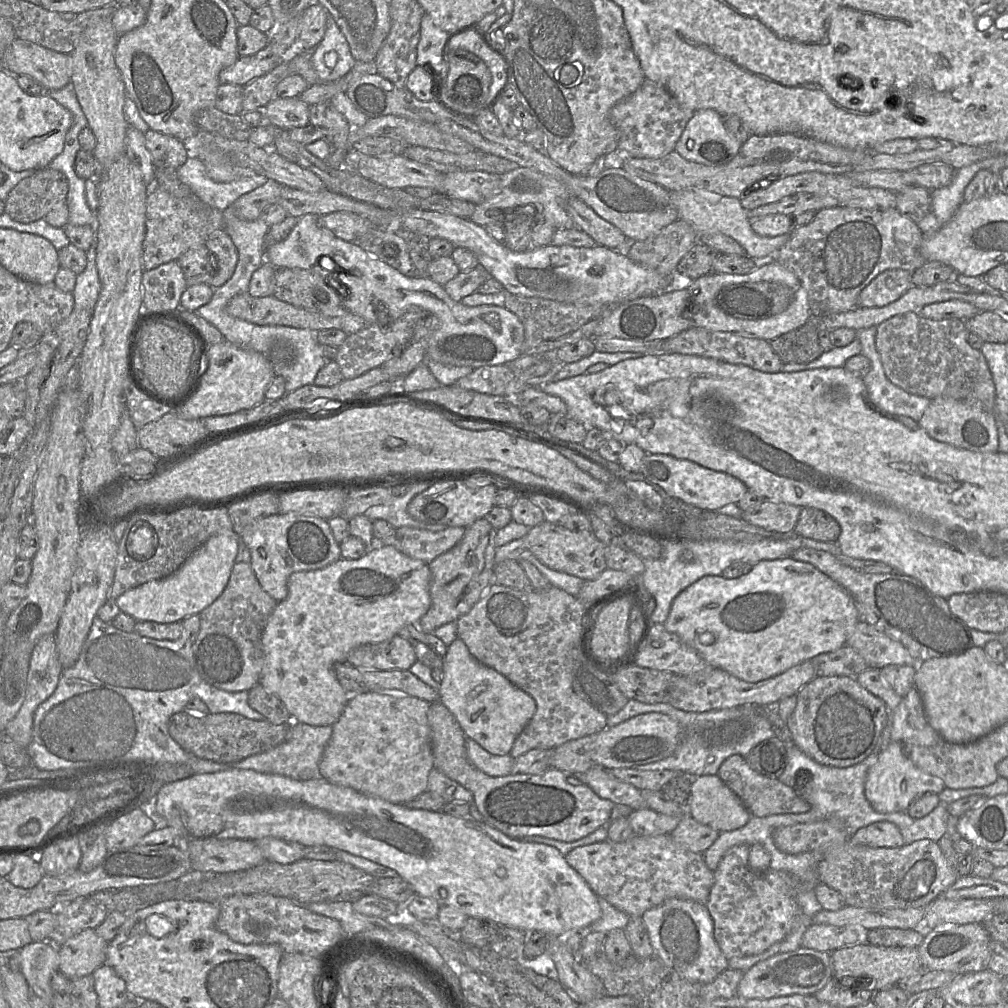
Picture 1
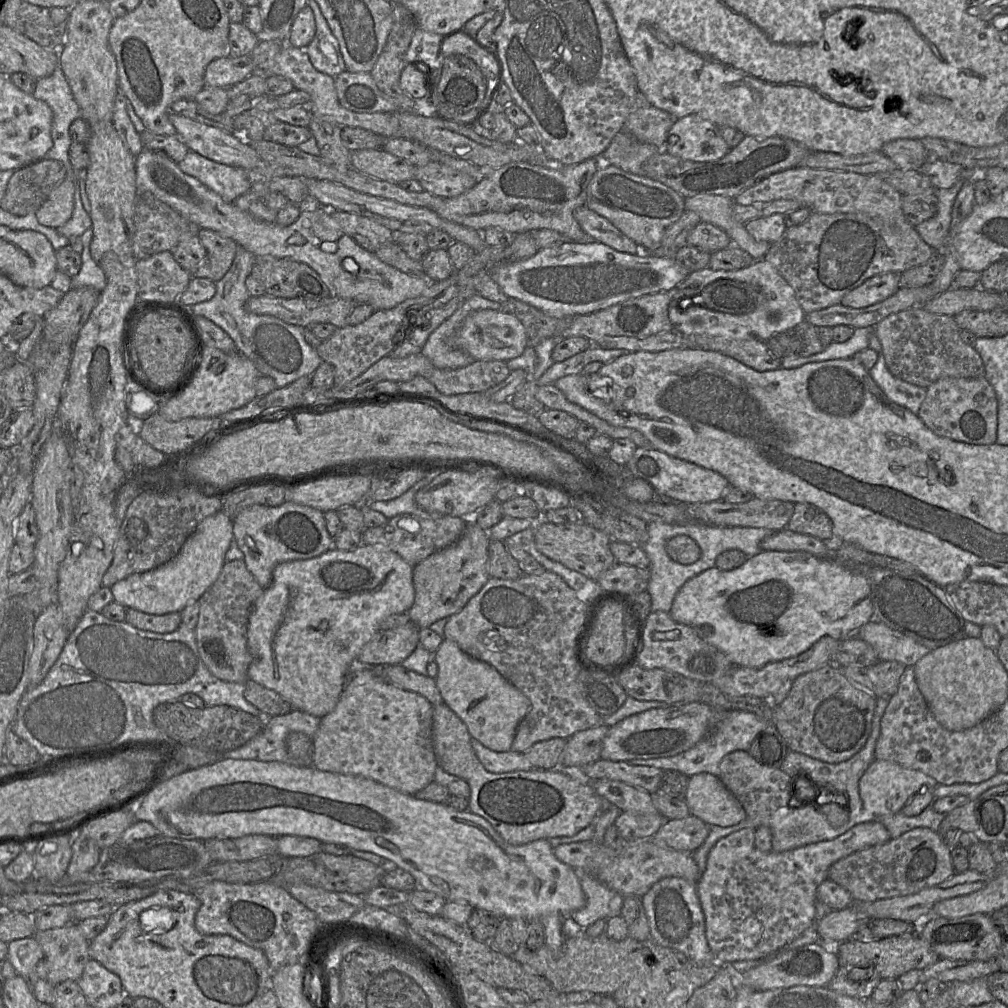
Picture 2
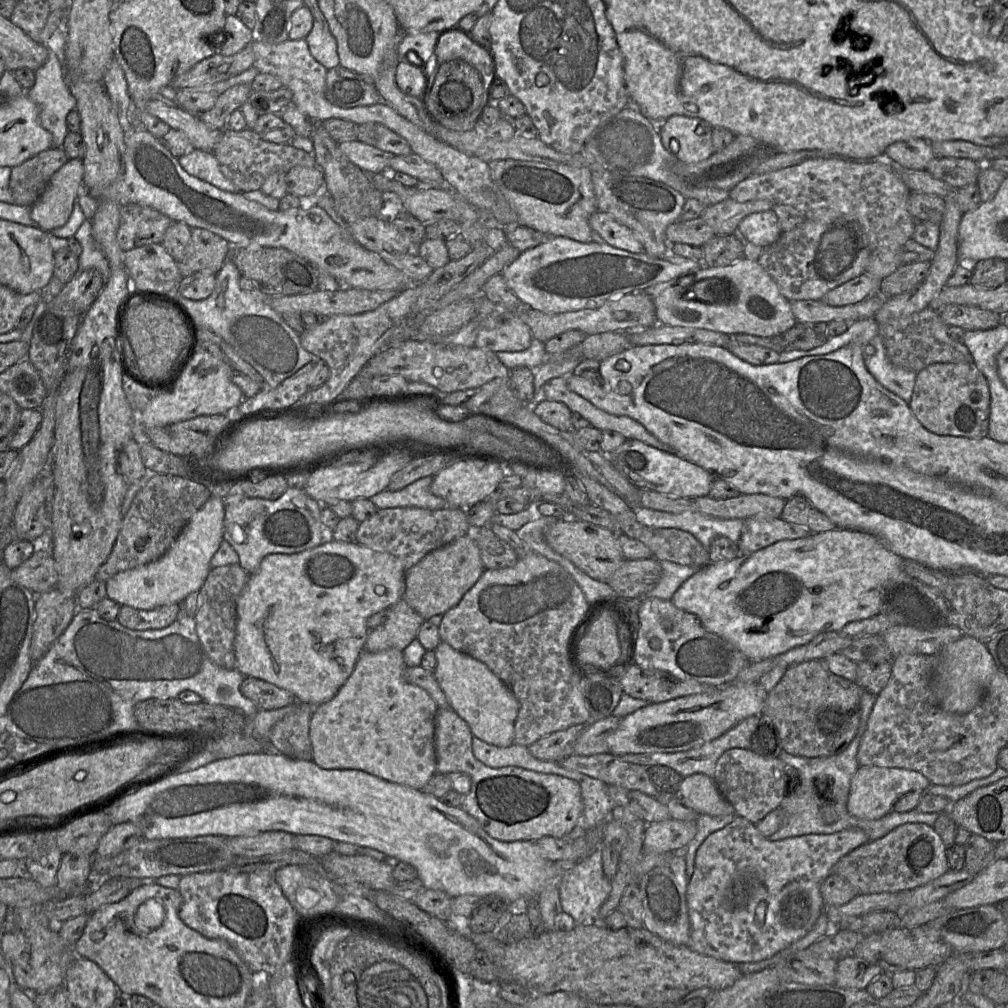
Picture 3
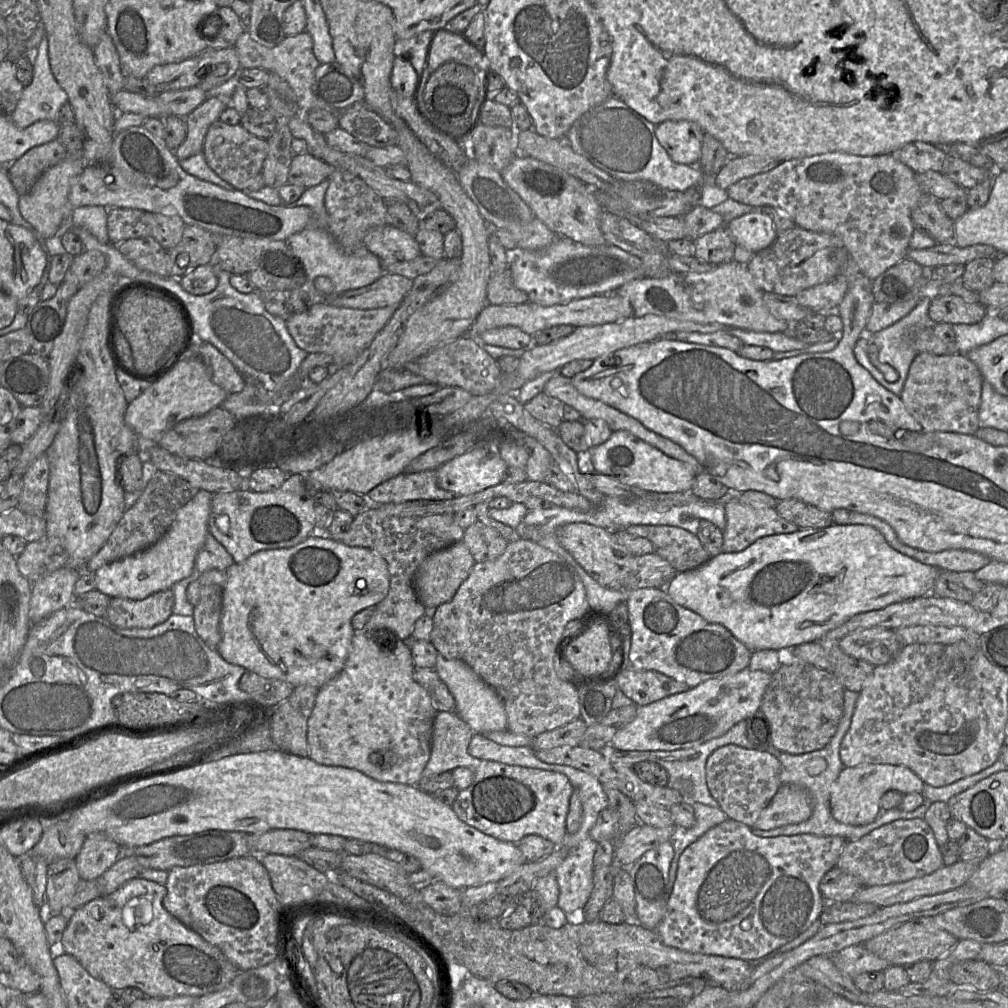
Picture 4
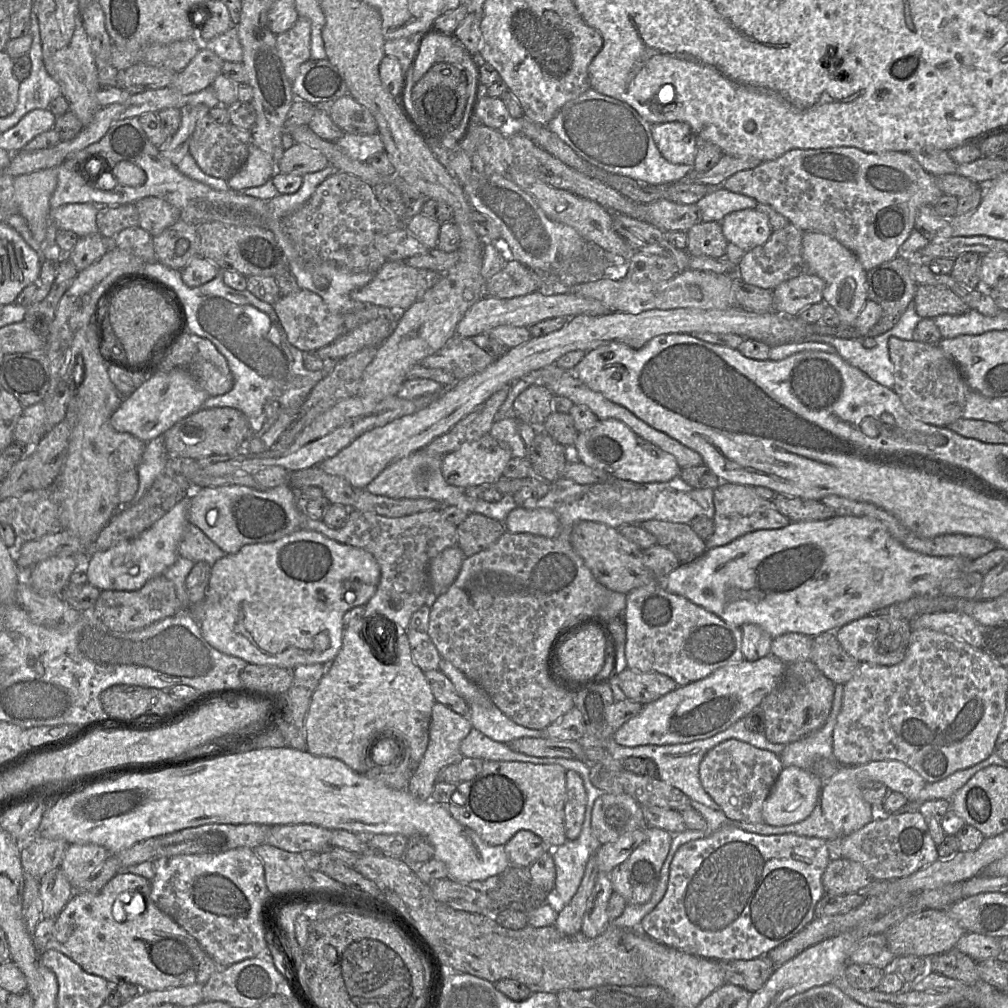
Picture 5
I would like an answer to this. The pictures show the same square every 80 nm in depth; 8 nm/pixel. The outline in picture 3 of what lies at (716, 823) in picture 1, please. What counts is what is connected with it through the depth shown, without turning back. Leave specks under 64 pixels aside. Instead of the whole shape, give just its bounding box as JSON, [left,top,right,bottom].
[679,773,736,816]

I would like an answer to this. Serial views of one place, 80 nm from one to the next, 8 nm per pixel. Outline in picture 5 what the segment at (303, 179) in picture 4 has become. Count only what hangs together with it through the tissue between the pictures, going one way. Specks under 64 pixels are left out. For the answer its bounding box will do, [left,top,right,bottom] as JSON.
[277,143,330,176]

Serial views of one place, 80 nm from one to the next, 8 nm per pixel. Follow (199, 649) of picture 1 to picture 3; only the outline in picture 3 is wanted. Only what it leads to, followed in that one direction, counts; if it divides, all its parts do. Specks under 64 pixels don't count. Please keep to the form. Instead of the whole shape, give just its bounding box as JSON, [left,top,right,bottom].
[194,564,250,669]

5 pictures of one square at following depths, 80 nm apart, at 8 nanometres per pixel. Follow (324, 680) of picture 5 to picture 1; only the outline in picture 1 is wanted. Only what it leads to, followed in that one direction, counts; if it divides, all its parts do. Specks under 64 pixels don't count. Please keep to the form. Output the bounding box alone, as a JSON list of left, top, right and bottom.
[319,692,434,804]

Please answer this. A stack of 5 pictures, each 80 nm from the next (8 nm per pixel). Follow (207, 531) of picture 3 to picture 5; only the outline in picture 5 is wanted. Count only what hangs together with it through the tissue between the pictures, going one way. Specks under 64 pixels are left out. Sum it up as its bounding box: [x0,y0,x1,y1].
[86,497,190,592]

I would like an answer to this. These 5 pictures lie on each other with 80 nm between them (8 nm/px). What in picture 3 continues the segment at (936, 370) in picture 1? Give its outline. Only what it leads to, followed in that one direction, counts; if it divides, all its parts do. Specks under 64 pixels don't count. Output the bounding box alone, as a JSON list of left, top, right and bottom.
[879,307,973,373]

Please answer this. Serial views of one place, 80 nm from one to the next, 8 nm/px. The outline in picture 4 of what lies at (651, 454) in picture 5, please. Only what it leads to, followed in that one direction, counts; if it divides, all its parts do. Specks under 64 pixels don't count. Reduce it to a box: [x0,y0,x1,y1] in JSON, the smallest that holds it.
[588,430,699,493]

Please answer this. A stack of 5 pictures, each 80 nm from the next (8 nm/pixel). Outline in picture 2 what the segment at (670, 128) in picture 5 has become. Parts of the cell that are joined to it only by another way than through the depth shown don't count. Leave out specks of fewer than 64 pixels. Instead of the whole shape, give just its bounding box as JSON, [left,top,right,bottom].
[665,114,729,162]

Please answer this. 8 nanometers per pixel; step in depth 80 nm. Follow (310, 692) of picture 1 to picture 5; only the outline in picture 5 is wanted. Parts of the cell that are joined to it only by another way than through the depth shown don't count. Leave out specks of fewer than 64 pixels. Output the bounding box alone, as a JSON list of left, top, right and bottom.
[199,529,380,669]

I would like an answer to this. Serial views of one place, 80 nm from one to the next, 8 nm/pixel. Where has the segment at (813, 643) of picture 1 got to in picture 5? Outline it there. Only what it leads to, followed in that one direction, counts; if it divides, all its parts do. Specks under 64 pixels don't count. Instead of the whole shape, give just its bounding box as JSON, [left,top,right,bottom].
[660,515,971,638]

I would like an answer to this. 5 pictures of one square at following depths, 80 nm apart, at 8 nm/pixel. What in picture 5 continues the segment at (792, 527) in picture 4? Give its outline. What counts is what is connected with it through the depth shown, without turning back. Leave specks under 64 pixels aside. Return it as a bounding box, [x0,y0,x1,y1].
[705,482,791,549]

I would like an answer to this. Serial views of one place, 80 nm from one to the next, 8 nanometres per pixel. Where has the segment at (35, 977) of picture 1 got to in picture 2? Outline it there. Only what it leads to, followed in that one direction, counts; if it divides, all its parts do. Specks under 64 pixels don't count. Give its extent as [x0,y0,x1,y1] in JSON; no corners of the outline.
[7,936,44,981]

